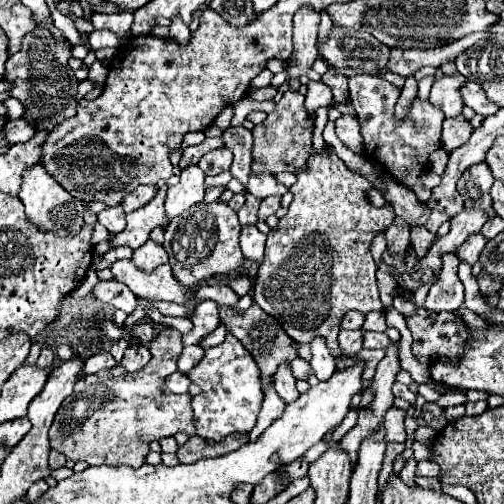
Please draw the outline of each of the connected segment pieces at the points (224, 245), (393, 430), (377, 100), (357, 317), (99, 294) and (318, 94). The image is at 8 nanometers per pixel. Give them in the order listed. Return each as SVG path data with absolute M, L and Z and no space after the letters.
M221 201L215 203L197 203L193 209L187 209L179 219L173 219L165 231L165 251L169 253L169 265L175 279L185 289L197 289L215 277L225 277L241 269L241 249L239 249L239 231L237 213Z
M391 407L391 411L387 411L387 419L385 423L385 443L405 443L405 411Z
M353 75L349 77L349 101L357 111L357 119L361 123L361 135L365 139L365 151L367 155L379 163L383 163L385 171L389 171L399 183L415 191L419 201L427 201L431 197L431 191L425 189L419 181L419 175L423 167L427 167L427 159L431 151L437 151L441 147L441 123L445 115L441 111L435 111L429 101L415 99L411 105L411 111L405 121L397 121L393 117L393 105L399 97L401 89L391 85L387 79L375 75Z
M347 311L341 319L341 329L361 329L365 315L359 311Z
M109 279L109 281L99 281L95 287L93 287L93 297L101 303L107 303L115 309L121 309L125 313L131 313L137 305L137 299L135 295L127 289L127 285L115 281L115 279Z
M311 81L309 85L307 85L307 97L305 97L305 107L307 107L307 111L315 117L315 111L319 109L319 107L323 107L323 105L329 105L331 101L333 101L333 93L331 93L331 89L327 87L327 85L323 85L321 81Z

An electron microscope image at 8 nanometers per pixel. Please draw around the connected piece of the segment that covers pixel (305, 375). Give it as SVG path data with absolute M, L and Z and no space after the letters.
M296 357L291 363L291 369L294 377L297 380L305 380L309 385L315 385L319 381L315 379L315 375L311 375L309 377L310 371L309 371L309 365L308 362L305 361L305 359L301 359L301 357Z

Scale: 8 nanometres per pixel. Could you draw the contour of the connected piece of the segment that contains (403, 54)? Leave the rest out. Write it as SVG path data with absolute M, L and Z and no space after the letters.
M475 33L467 35L467 39L459 39L459 43L449 43L447 47L435 47L431 51L403 51L403 49L391 49L391 59L387 63L387 69L401 75L401 77L413 77L421 67L433 65L441 67L445 61L455 61L461 53L465 53L473 43L479 39L489 39L491 33Z

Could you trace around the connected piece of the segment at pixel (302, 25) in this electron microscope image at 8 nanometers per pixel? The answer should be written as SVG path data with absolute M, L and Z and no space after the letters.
M303 7L303 11L295 13L293 19L293 53L289 61L285 61L285 71L289 75L289 89L299 91L299 77L307 75L313 61L319 57L317 49L317 25L319 13Z

